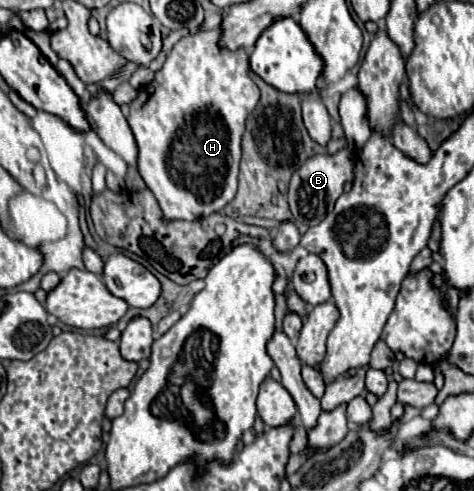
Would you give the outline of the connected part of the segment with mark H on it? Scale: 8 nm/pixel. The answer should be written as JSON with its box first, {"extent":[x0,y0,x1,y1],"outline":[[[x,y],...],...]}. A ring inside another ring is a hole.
{"extent":[129,28,259,220],"outline":[[[213,28],[213,30],[205,30],[199,34],[189,34],[183,36],[173,48],[171,54],[167,54],[167,60],[163,64],[163,68],[155,74],[153,80],[153,94],[149,96],[149,100],[145,104],[131,104],[131,116],[129,116],[129,126],[133,130],[133,136],[137,140],[137,148],[139,148],[139,174],[145,180],[147,188],[153,192],[153,196],[157,198],[165,220],[197,220],[203,216],[209,216],[213,212],[223,210],[237,192],[237,174],[239,174],[239,162],[241,162],[241,136],[245,132],[245,120],[247,116],[257,108],[259,104],[259,88],[257,84],[251,80],[249,76],[249,54],[245,48],[237,48],[237,50],[229,50],[225,46],[221,46],[223,38],[223,30],[221,28]]]}

